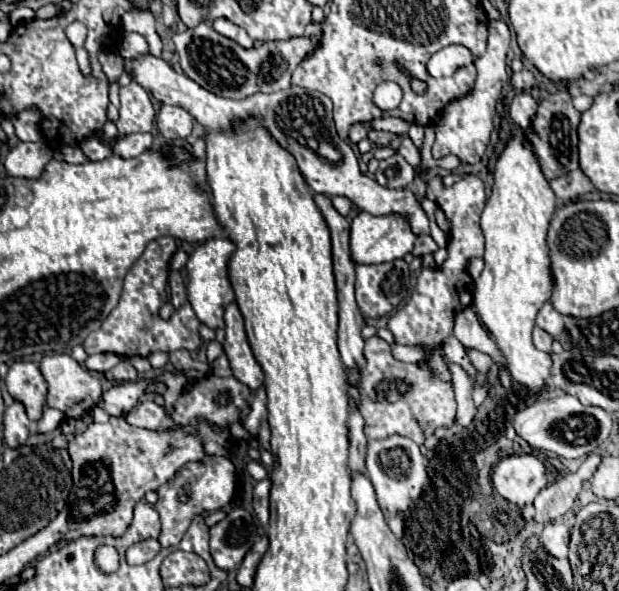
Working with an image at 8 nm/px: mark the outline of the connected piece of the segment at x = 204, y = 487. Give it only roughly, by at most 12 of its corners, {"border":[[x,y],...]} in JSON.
{"border":[[225,456],[185,464],[157,490],[163,548],[235,494]]}

